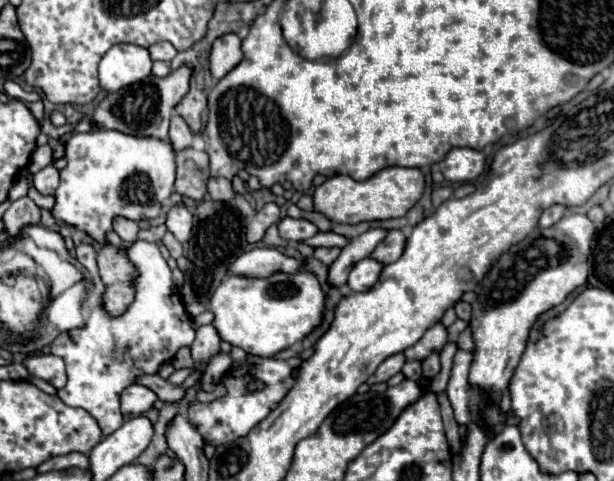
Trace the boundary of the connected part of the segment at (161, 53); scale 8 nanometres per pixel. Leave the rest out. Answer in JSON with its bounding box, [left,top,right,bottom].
[148,41,176,61]

